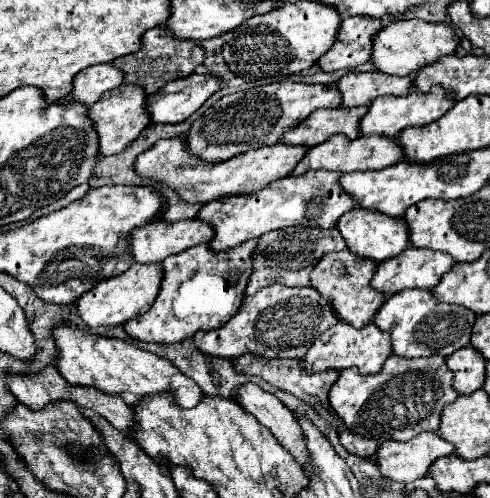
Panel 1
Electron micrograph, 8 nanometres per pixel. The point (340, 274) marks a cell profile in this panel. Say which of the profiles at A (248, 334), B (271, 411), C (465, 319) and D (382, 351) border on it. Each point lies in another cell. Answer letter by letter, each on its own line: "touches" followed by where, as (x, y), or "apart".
A: touches (326, 300)
B: apart
C: touches (379, 309)
D: touches (353, 325)

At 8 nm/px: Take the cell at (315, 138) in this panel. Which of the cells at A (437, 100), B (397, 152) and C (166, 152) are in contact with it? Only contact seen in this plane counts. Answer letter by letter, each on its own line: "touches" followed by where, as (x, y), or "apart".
A: touches (361, 119)
B: touches (335, 135)
C: touches (294, 145)

